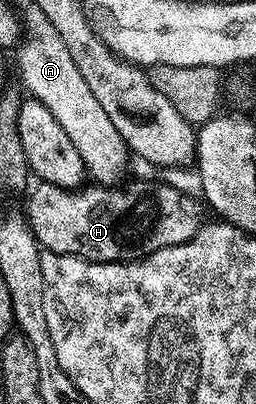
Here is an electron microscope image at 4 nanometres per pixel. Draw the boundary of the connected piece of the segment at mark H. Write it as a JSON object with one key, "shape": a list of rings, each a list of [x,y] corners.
{"shape":[[[163,181],[132,183],[129,187],[124,187],[125,185],[91,185],[92,187],[81,185],[73,189],[42,182],[37,182],[35,186],[36,188],[32,187],[27,192],[29,195],[26,218],[28,228],[40,242],[41,248],[63,255],[82,257],[95,263],[119,263],[149,255],[158,249],[166,249],[170,245],[189,243],[200,232],[202,226],[201,204],[193,196],[184,195],[179,189]]]}

